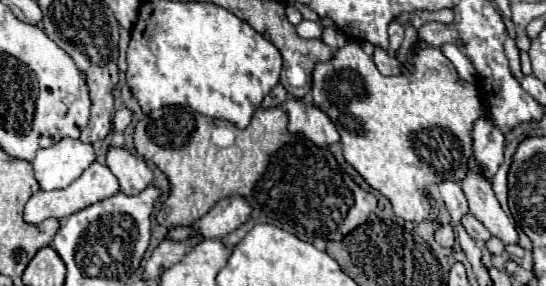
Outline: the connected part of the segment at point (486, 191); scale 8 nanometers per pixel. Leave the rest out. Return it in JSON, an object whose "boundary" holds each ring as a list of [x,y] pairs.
{"boundary":[[[469,161],[469,175],[461,181],[461,187],[467,195],[471,213],[491,231],[491,235],[499,237],[503,243],[519,243],[519,233],[509,217],[503,213],[491,183],[477,175],[477,161]]]}

